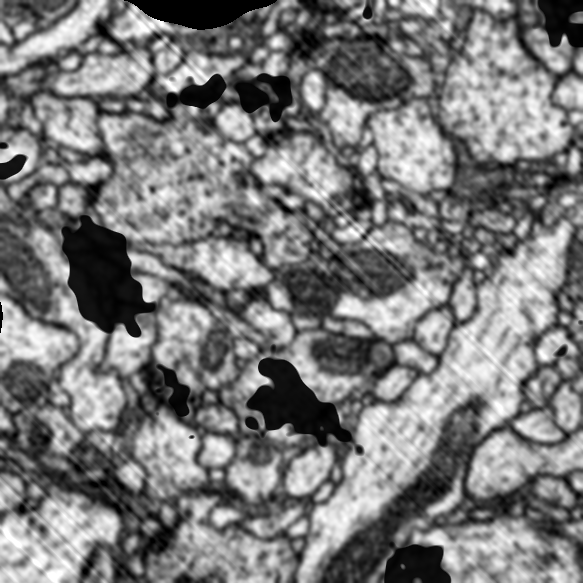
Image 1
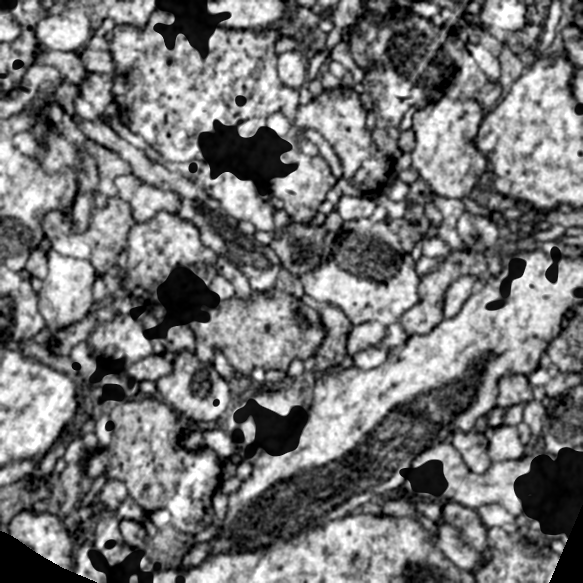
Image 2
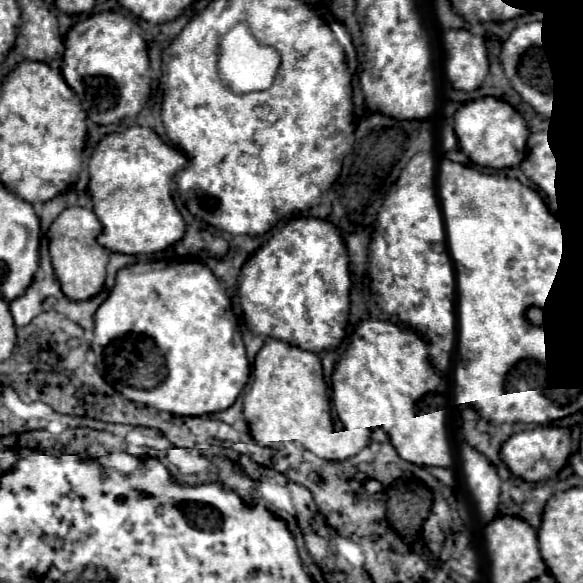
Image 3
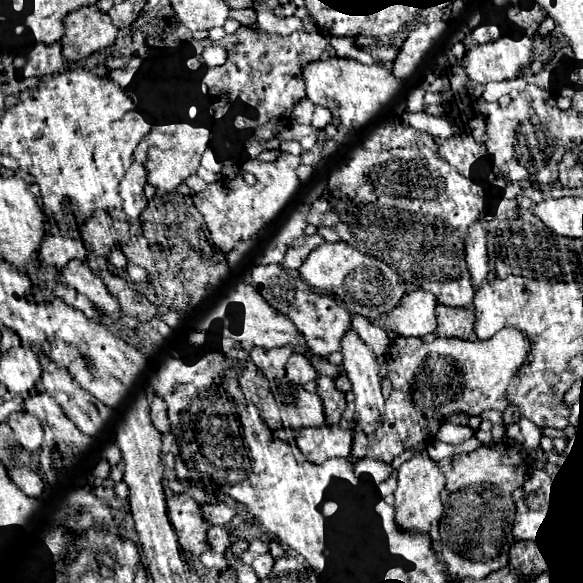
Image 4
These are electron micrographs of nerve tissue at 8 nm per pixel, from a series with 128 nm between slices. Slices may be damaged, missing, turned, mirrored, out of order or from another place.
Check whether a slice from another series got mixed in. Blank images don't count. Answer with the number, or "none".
3

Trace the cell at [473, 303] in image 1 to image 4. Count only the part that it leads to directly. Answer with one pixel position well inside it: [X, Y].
[55, 251]

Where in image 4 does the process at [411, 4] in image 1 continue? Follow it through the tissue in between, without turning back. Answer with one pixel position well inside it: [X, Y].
[197, 10]

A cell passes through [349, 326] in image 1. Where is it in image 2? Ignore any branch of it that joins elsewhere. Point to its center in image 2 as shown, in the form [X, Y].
[333, 350]

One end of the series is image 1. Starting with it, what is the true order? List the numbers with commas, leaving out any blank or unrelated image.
1, 2, 4

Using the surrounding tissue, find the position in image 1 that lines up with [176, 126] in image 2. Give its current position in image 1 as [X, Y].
[146, 213]

